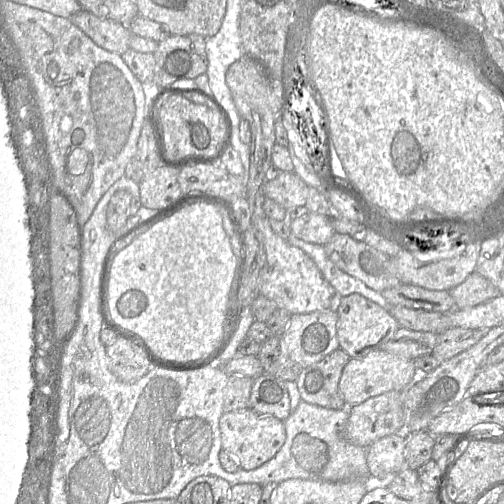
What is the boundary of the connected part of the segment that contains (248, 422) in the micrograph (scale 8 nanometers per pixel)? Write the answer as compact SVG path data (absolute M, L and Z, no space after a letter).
M249 408L224 412L219 420L219 428L222 450L232 454L238 460L240 469L245 470L255 469L273 458L281 449L286 439L285 426L282 420L271 415L259 414Z

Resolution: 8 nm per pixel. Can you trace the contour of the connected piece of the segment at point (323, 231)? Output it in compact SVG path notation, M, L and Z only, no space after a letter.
M313 212L290 221L290 229L296 237L320 245L328 243L335 234L329 219Z

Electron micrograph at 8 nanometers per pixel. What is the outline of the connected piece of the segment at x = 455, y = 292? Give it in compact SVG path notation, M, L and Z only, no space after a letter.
M476 271L449 292L454 298L456 309L476 306L501 295L491 281Z

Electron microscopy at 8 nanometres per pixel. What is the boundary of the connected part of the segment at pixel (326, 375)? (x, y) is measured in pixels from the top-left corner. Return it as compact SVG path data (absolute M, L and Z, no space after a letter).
M338 348L321 361L302 368L295 381L301 401L329 409L348 407L339 390L339 380L350 359L347 352Z

